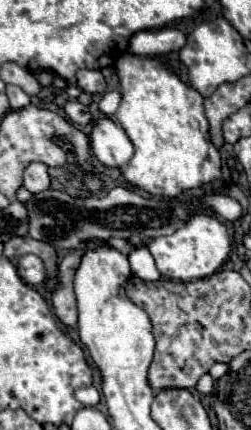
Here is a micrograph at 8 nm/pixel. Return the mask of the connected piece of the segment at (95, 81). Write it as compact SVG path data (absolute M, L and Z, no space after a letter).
M77 70L77 84L81 86L83 92L89 94L103 94L107 88L101 70Z

